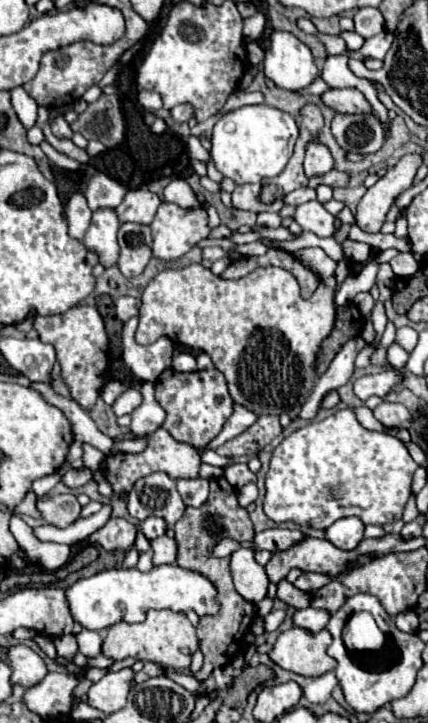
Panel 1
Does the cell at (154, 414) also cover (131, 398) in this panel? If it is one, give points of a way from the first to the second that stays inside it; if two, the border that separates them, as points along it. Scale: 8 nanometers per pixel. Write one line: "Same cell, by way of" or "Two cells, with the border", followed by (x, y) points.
Two cells, with the border (130, 415), (139, 406), (141, 406), (143, 401), (143, 395), (139, 392), (137, 386)

